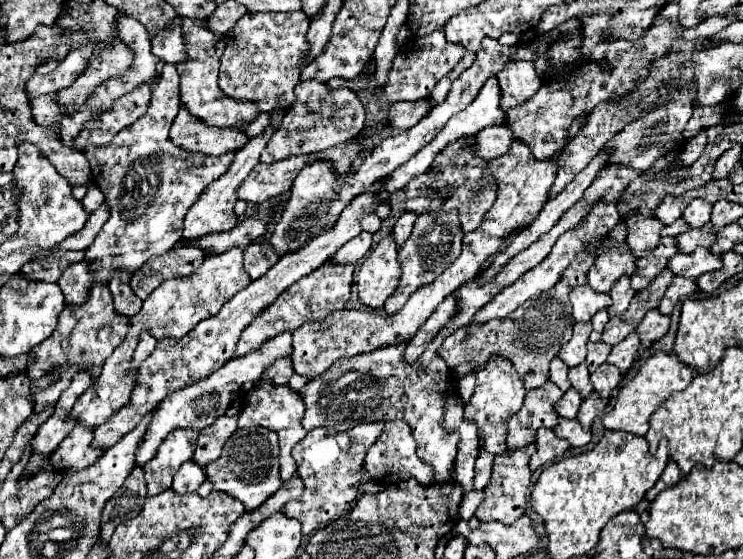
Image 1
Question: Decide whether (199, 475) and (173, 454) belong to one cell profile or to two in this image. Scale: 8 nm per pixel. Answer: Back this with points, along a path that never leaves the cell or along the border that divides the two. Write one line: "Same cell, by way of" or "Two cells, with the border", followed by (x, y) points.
Two cells, with the border (170, 489), (170, 485), (173, 483), (173, 478), (175, 477), (177, 470), (185, 462), (188, 462), (189, 460), (193, 459)

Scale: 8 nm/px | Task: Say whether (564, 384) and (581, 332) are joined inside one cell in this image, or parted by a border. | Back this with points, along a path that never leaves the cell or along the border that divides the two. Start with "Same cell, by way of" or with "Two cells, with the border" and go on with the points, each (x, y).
Two cells, with the border (558, 357), (563, 362), (565, 362), (565, 364), (569, 368)

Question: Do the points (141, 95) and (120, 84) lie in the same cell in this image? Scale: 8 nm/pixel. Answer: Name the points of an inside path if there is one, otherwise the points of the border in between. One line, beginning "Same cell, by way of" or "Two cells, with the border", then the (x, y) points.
Two cells, with the border (109, 110), (125, 94), (133, 92), (133, 90), (136, 90), (143, 84), (148, 84), (150, 86), (148, 110), (136, 122), (133, 122)

